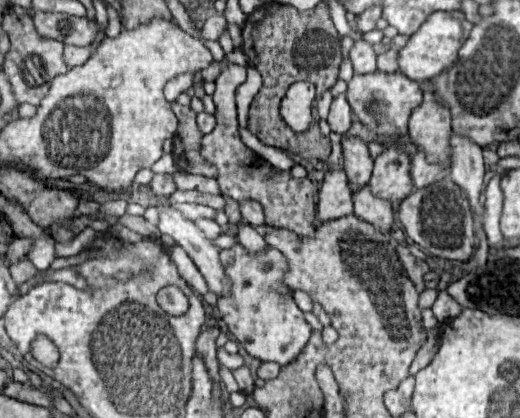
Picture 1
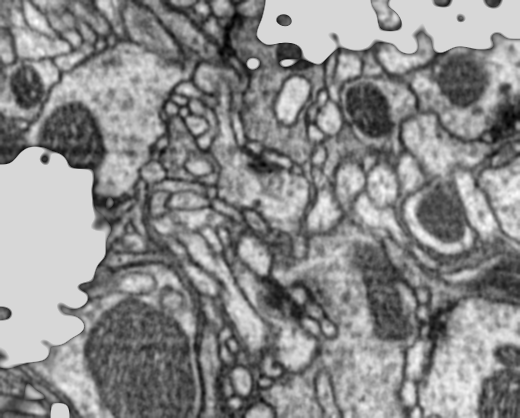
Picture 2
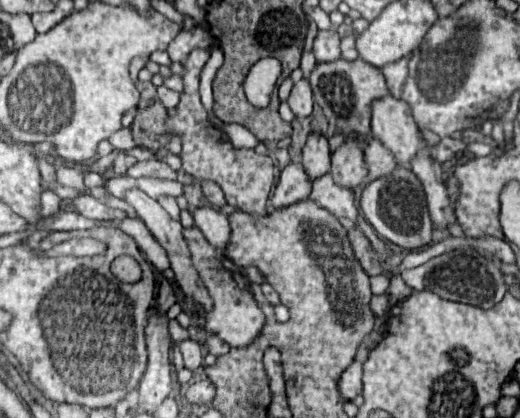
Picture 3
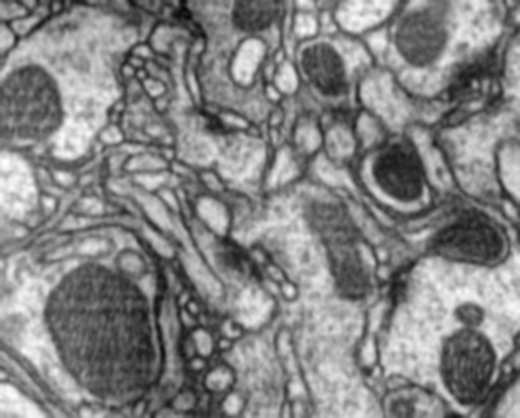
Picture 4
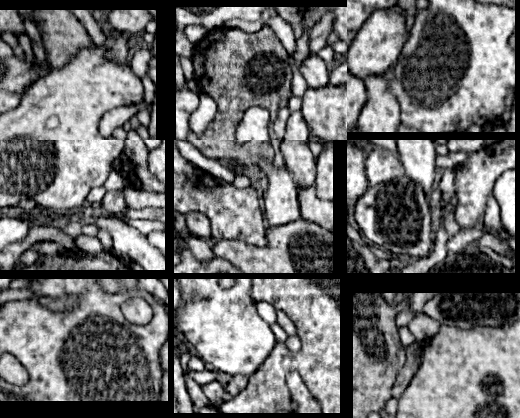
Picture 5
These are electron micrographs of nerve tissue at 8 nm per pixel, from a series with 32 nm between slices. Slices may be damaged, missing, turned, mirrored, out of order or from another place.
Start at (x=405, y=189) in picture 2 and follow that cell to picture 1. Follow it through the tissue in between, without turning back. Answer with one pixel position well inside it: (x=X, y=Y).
(x=424, y=174)

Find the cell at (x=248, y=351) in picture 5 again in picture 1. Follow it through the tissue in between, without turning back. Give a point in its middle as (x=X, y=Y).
(x=261, y=313)

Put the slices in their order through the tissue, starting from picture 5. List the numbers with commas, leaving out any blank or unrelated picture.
5, 1, 3, 4, 2

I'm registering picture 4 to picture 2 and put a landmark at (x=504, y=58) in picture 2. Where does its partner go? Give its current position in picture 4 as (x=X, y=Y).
(x=460, y=16)

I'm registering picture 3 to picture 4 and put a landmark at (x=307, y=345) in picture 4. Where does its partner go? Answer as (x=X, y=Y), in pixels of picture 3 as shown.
(x=293, y=368)

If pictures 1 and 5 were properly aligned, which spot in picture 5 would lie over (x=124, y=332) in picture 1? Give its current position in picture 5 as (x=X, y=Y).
(x=90, y=345)

